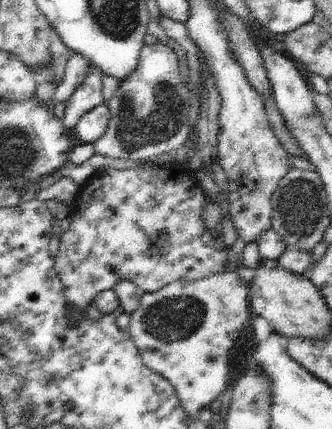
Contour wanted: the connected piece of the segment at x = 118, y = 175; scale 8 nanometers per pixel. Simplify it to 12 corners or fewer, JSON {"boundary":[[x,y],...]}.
{"boundary":[[181,163],[101,169],[55,271],[69,325],[117,281],[225,273]]}

